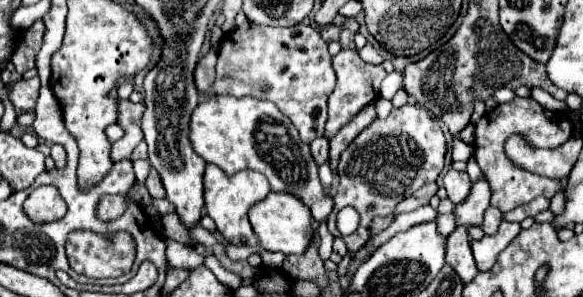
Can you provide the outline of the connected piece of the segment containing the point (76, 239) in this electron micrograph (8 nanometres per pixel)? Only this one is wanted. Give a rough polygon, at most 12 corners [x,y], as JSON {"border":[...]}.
{"border":[[71,232],[67,258],[89,278],[115,278],[131,270],[129,236]]}

